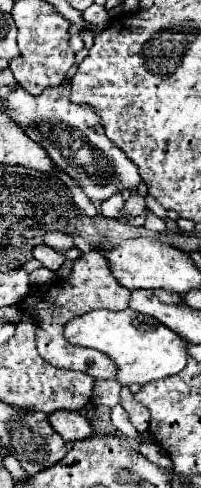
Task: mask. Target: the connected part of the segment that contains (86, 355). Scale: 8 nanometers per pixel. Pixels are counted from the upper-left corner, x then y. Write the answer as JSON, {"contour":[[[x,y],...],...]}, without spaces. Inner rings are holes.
{"contour":[[[92,250],[88,254],[82,254],[72,268],[72,274],[66,280],[54,280],[52,284],[38,286],[38,290],[30,290],[28,296],[22,300],[22,308],[38,320],[38,334],[36,334],[36,348],[40,356],[56,366],[56,368],[66,368],[66,370],[82,370],[88,372],[94,378],[102,380],[116,380],[118,376],[118,366],[114,360],[110,360],[106,354],[100,354],[98,350],[84,348],[84,346],[74,346],[64,338],[64,326],[76,318],[82,316],[90,310],[109,309],[112,311],[124,310],[128,307],[127,288],[122,287],[110,272],[108,260],[102,250]]]}

